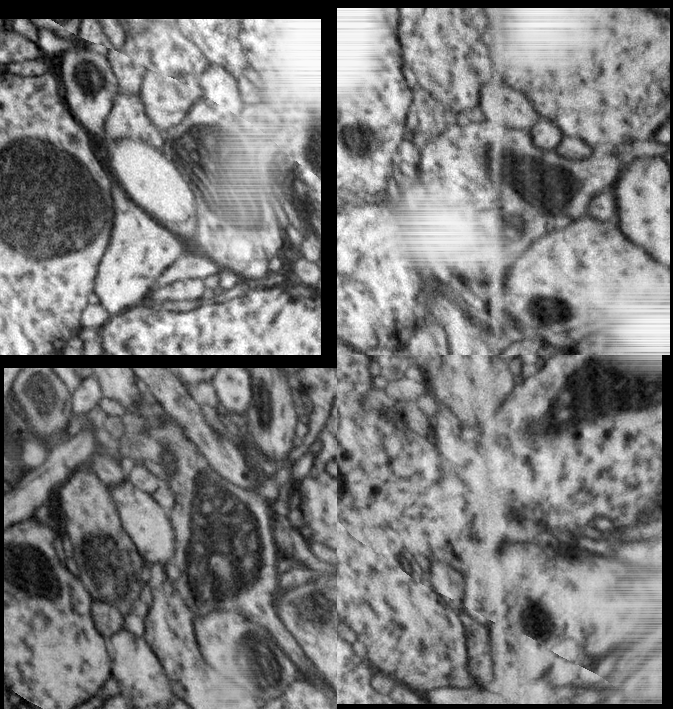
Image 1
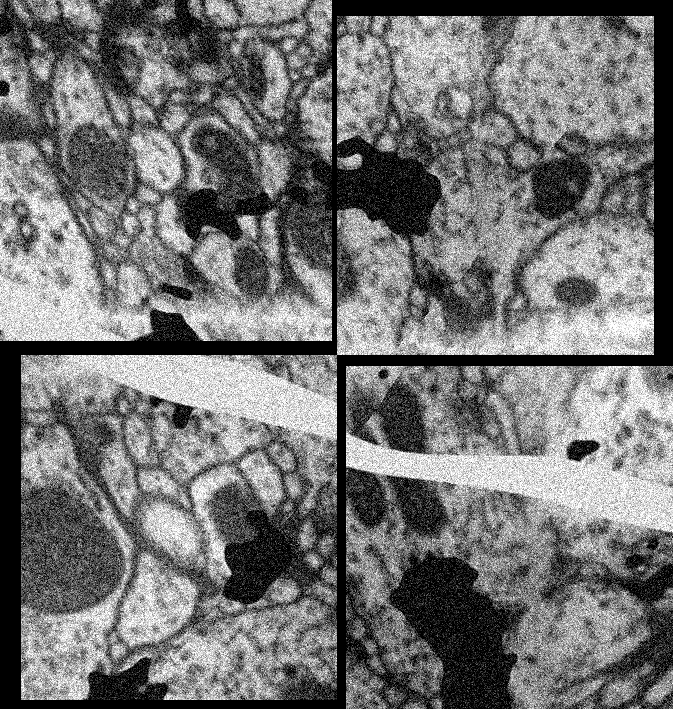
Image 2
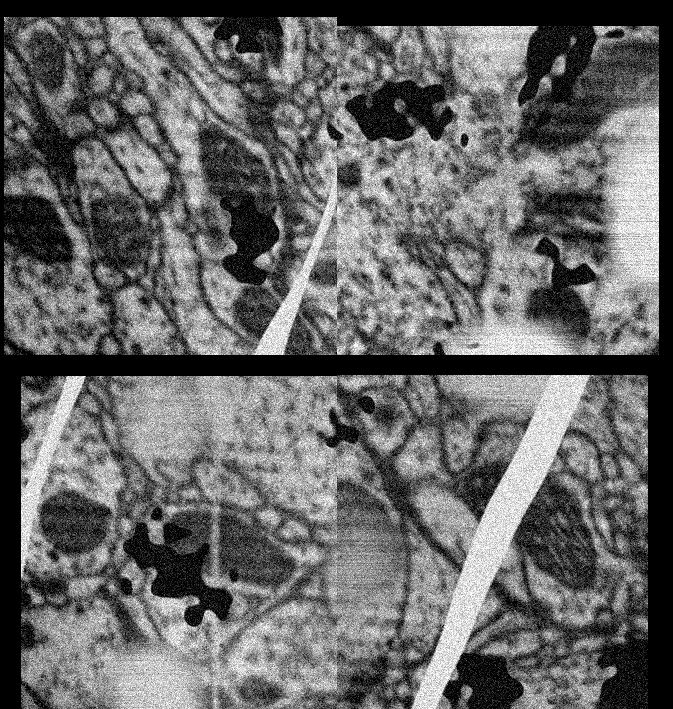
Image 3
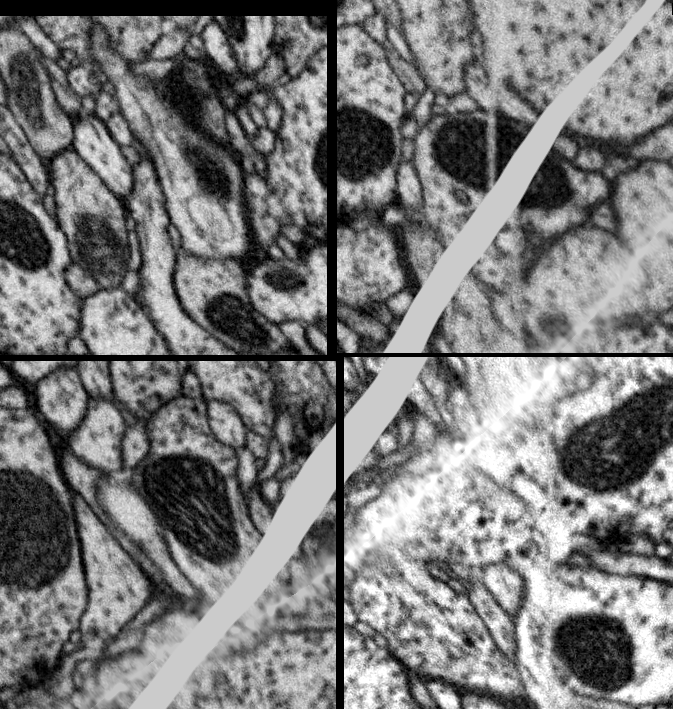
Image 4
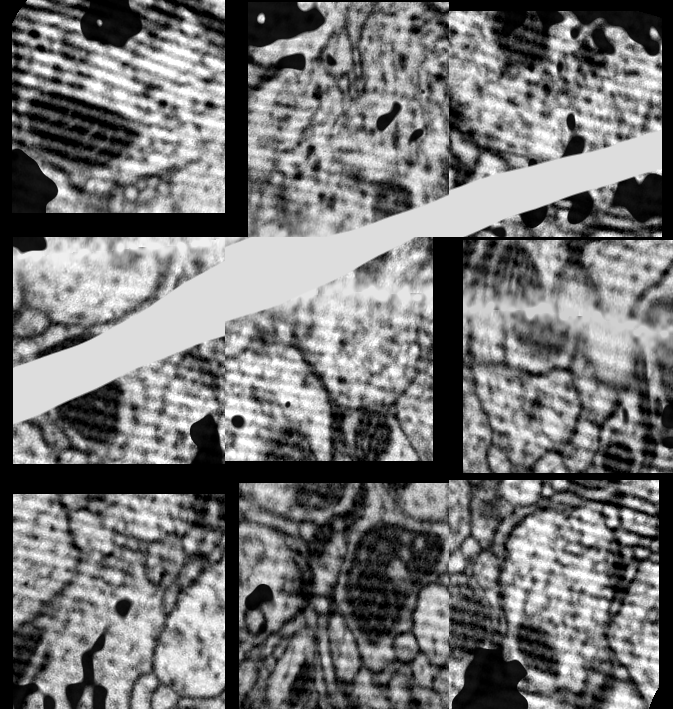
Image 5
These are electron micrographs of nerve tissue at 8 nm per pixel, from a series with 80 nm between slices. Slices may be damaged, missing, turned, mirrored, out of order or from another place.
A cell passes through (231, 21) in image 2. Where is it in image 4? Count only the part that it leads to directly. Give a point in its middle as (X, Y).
(216, 47)

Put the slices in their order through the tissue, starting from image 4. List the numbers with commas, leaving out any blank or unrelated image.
4, 3, 1, 5, 2

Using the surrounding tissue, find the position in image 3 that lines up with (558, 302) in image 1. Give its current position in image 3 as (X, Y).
(276, 684)

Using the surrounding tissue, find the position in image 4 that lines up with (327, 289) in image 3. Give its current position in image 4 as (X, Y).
(294, 291)

